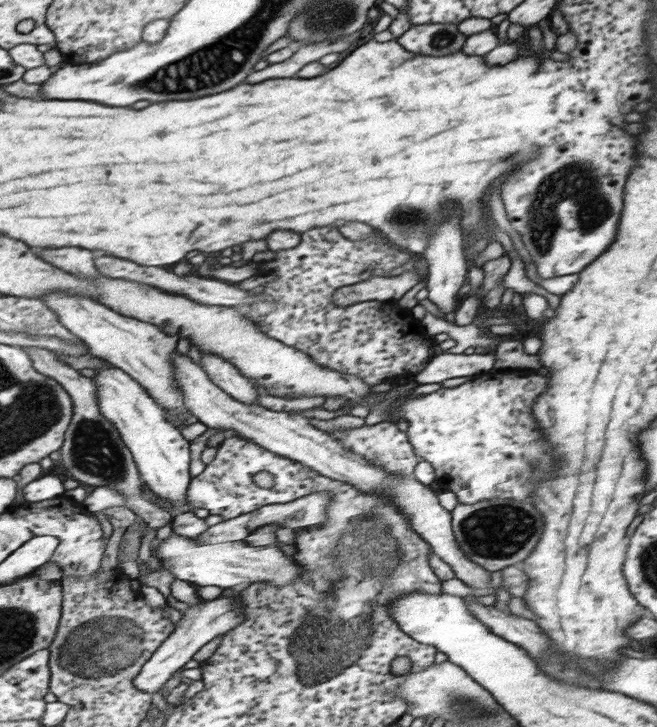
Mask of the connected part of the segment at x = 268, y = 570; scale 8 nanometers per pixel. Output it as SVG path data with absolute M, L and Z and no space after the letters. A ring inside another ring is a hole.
M175 532L169 537L159 540L156 559L177 580L184 580L196 588L218 586L221 589L240 589L259 581L271 581L271 583L281 587L293 584L301 573L301 569L290 560L289 556L285 556L275 544L255 547L246 540L207 544Z

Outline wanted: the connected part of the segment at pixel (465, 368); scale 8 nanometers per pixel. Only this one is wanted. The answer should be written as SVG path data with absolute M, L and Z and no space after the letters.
M449 354L434 356L414 379L417 384L435 384L447 378L486 374L494 364L493 354Z

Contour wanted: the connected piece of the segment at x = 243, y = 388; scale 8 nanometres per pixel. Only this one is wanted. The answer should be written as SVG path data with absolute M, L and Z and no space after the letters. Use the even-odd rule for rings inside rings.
M202 352L201 364L211 380L215 381L215 384L218 384L225 392L231 393L235 399L251 405L260 405L257 397L261 394L259 390L256 390L255 383L243 375L237 365L213 352Z

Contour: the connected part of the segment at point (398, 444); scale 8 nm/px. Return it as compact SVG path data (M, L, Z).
M386 421L374 426L362 426L360 428L349 428L349 430L333 430L328 433L343 444L343 448L355 452L357 456L363 456L371 466L377 466L385 470L391 476L410 476L413 472L417 458L411 450L411 445L407 442L405 434L399 430L396 423Z

